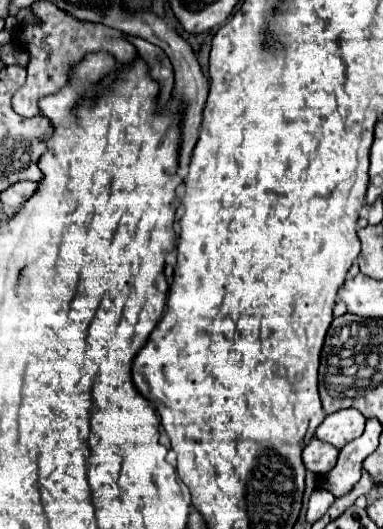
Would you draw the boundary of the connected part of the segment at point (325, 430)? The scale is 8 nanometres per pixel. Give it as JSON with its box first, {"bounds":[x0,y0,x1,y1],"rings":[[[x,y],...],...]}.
{"bounds":[315,408,365,448],"rings":[[[345,408],[325,416],[315,436],[323,442],[333,444],[335,448],[343,448],[351,440],[359,438],[363,434],[363,428],[365,428],[365,416],[355,408]]]}

